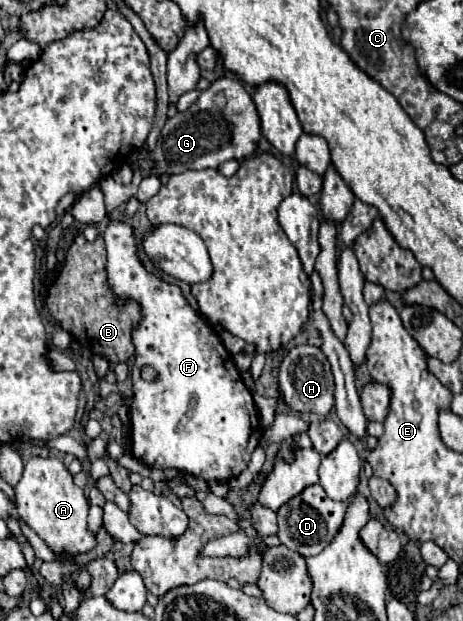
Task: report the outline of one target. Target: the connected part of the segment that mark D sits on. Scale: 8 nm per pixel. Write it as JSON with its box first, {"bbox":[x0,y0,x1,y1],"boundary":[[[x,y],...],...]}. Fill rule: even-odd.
{"bbox":[277,484,347,556],"boundary":[[[319,484],[307,486],[301,494],[291,498],[277,510],[277,524],[279,524],[277,536],[291,550],[303,556],[315,556],[335,538],[337,530],[343,524],[345,510],[347,510],[347,504],[331,500]]]}

